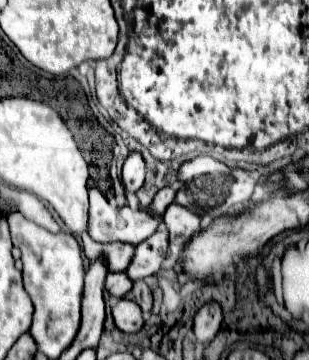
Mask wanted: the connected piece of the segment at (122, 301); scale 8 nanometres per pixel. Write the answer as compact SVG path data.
M118 298L116 304L112 306L112 316L114 316L114 324L118 330L122 332L138 332L144 326L144 318L142 318L142 310L134 300L128 298Z

